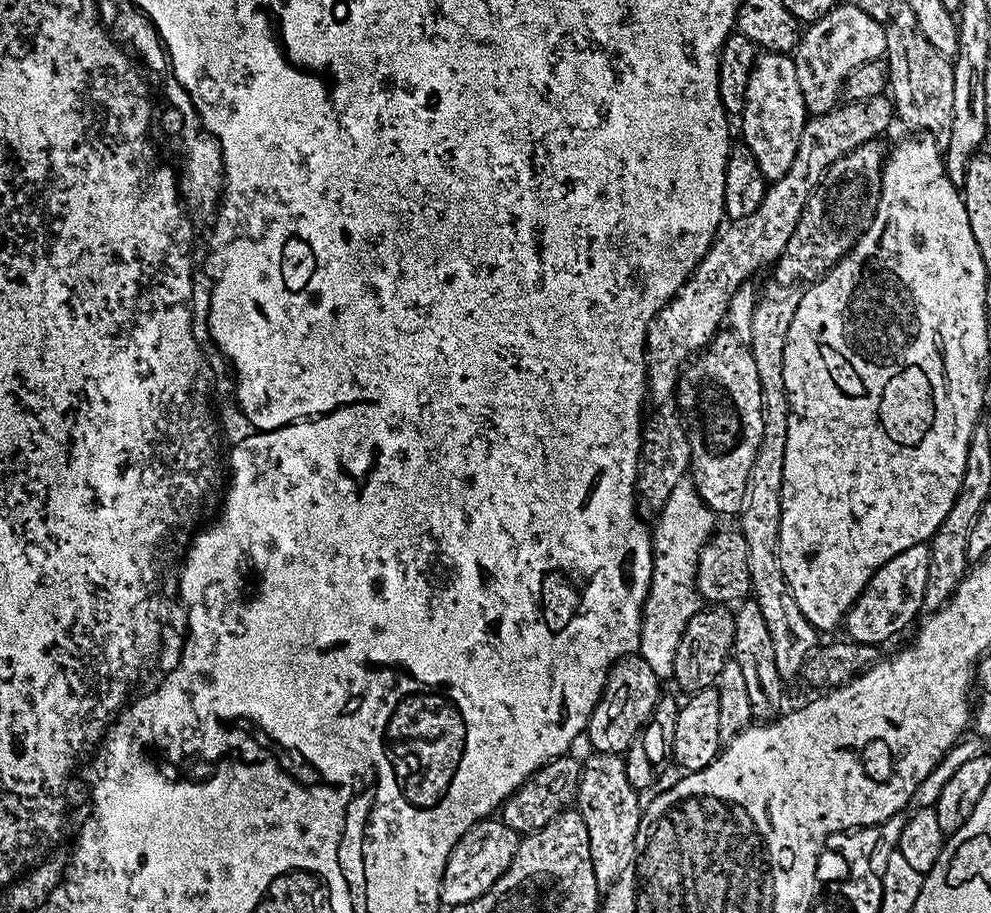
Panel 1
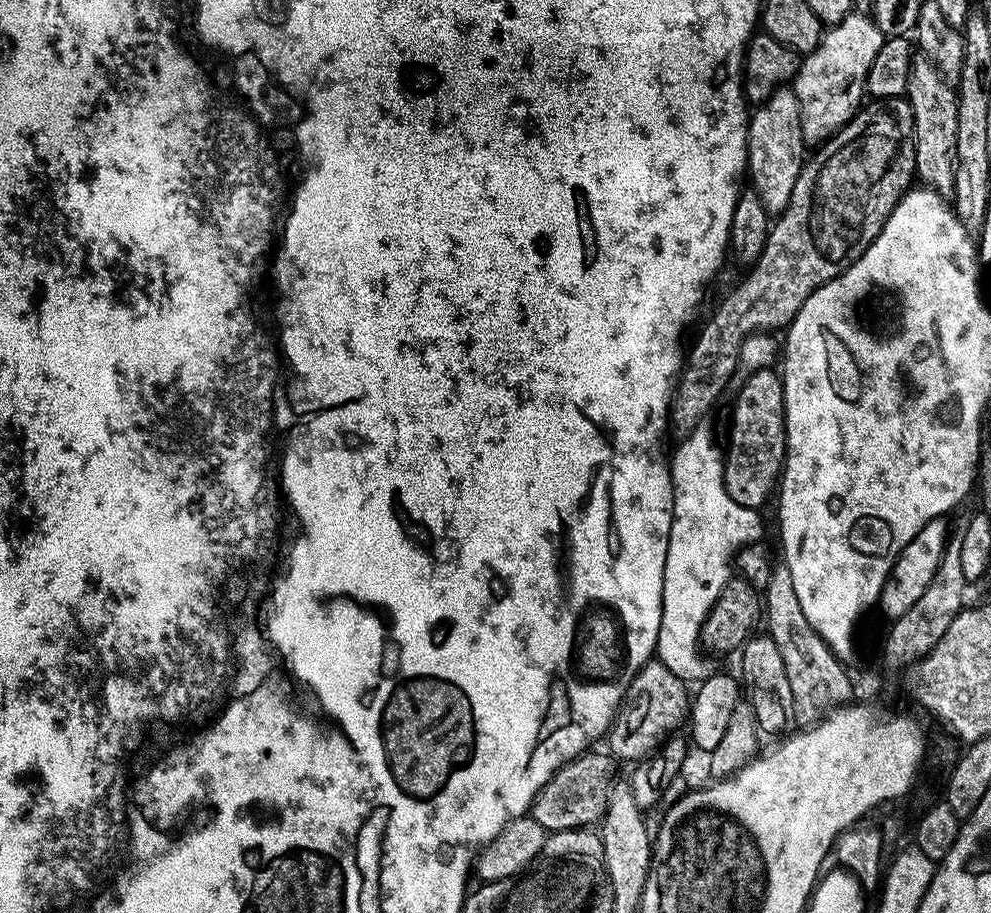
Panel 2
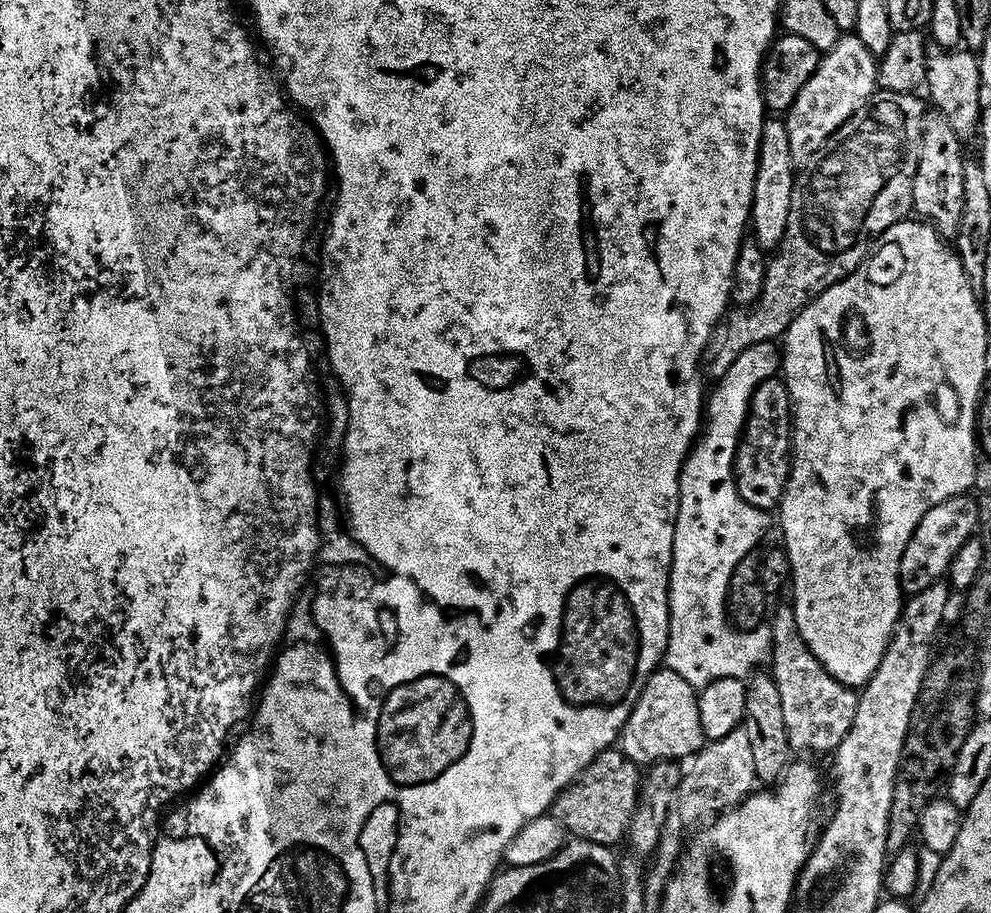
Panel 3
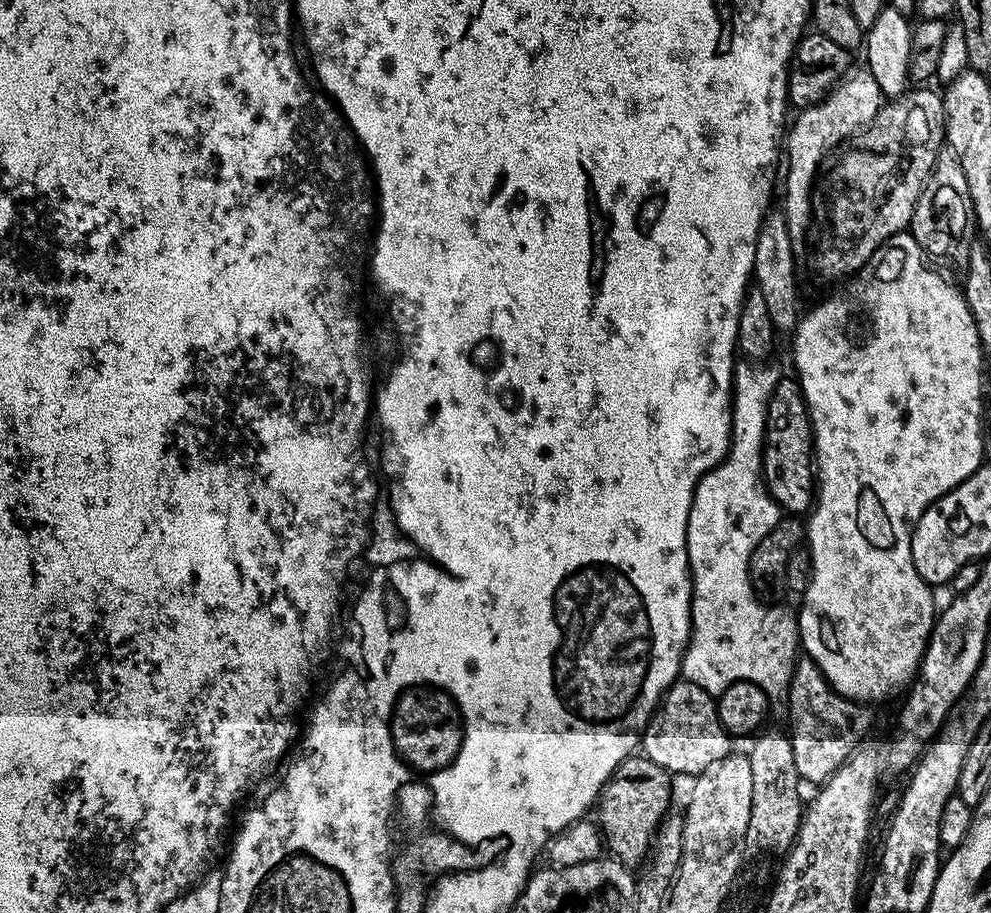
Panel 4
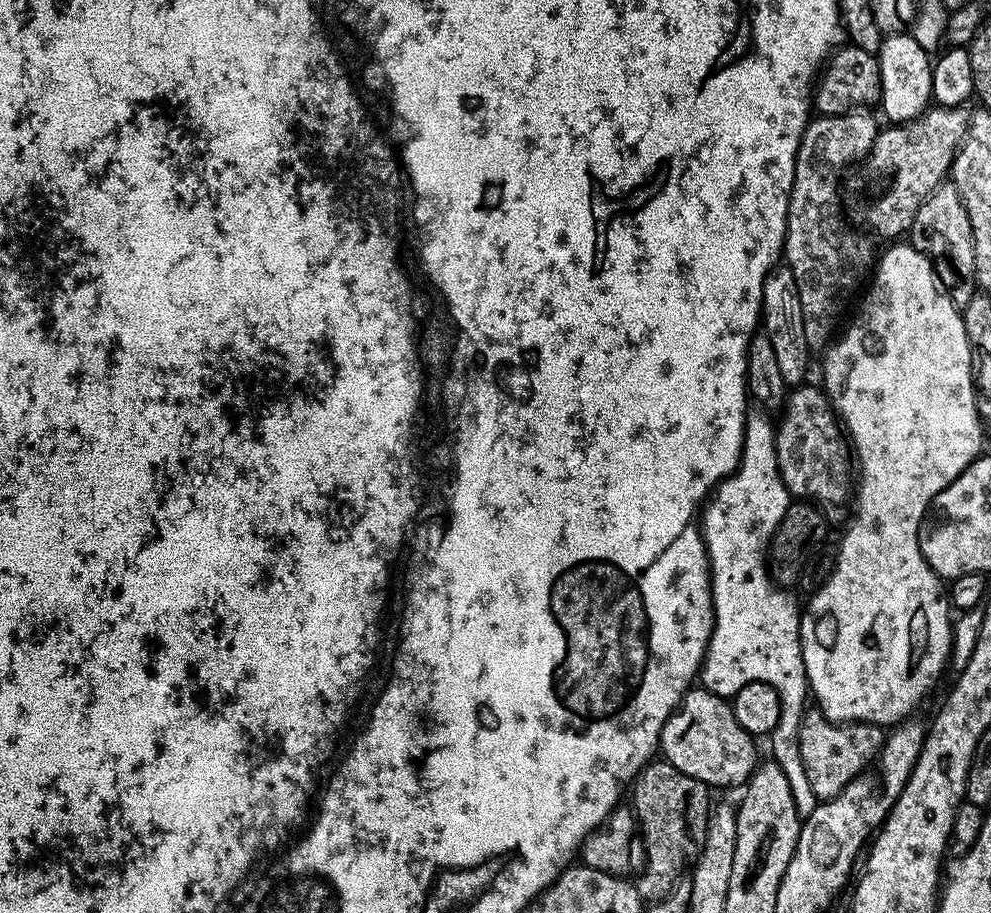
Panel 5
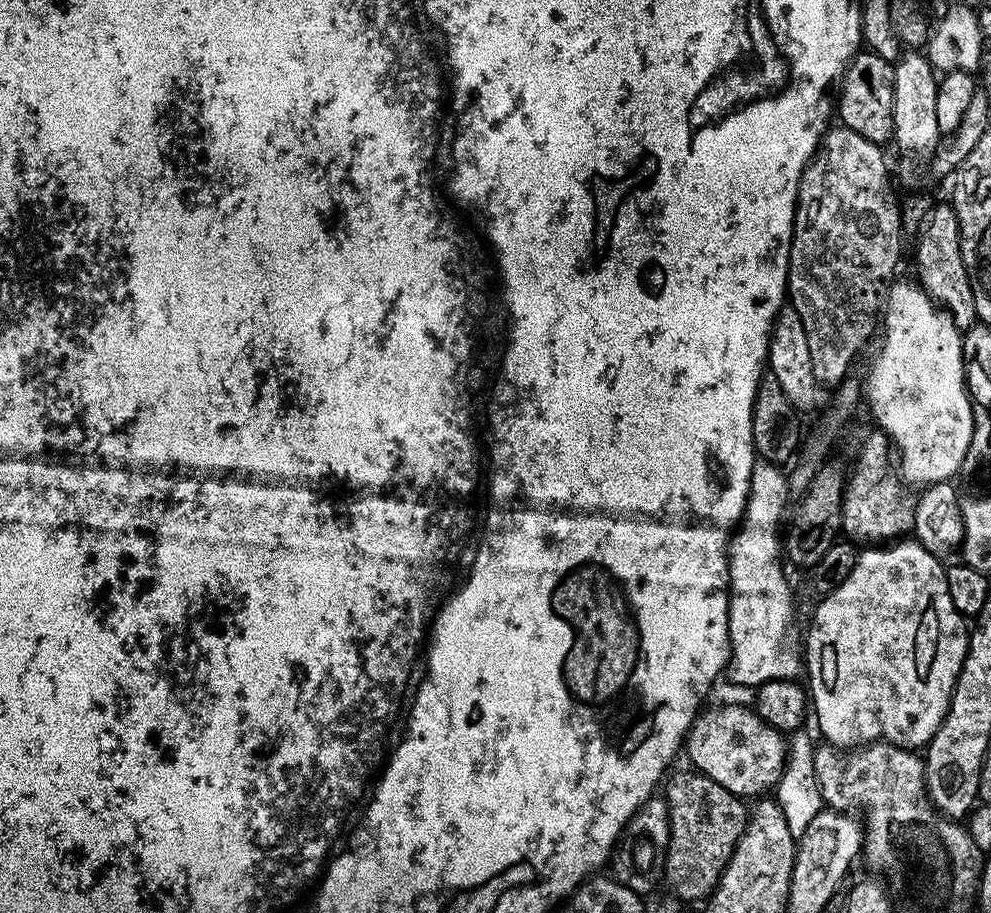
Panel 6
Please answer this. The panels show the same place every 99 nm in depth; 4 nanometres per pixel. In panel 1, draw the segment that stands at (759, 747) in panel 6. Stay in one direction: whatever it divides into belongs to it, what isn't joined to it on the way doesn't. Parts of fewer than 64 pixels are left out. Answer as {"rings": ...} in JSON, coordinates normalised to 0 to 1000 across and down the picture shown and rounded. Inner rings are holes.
{"rings":[[[645,716],[631,719],[614,735],[614,746],[609,749],[609,758],[599,773],[593,788],[591,811],[603,824],[633,825],[638,812],[646,804],[651,791],[658,784],[663,769],[668,761],[667,742],[660,738]]]}

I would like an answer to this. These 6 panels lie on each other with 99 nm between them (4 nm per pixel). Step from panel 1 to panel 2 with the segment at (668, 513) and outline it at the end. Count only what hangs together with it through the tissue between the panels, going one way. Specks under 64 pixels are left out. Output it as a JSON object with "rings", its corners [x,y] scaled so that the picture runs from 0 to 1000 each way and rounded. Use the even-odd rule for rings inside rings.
{"rings":[[[717,463],[704,465],[694,478],[689,479],[679,499],[675,503],[677,532],[680,537],[680,563],[678,564],[676,589],[672,602],[672,624],[668,637],[668,681],[664,686],[664,703],[661,717],[684,744],[705,747],[719,739],[720,732],[710,723],[706,691],[708,681],[716,673],[729,642],[740,630],[740,616],[747,601],[770,590],[769,564],[764,558],[749,554],[737,545],[731,532],[730,492],[719,483]]]}

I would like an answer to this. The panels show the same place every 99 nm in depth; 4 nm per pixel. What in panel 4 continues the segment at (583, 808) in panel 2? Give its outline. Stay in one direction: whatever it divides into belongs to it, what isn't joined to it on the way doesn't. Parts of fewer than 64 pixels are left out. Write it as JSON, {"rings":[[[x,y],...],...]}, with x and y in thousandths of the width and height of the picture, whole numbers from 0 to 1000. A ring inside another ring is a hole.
{"rings":[[[639,826],[629,832],[605,866],[600,897],[613,932],[627,946],[645,949],[650,945],[654,930],[658,928],[662,906],[676,888],[674,875],[678,872],[678,859],[674,854],[677,854],[676,848],[668,839],[656,835],[648,826]]]}

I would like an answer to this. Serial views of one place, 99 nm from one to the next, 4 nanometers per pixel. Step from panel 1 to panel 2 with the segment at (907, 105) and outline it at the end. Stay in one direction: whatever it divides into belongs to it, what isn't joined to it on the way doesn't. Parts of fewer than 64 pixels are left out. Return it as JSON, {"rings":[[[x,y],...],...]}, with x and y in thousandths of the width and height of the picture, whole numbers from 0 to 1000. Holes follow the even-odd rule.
{"rings":[[[924,64],[916,81],[914,108],[920,122],[920,150],[924,157],[924,193],[927,200],[951,216],[960,216],[965,189],[967,142],[967,106],[964,95],[945,76],[939,66]]]}

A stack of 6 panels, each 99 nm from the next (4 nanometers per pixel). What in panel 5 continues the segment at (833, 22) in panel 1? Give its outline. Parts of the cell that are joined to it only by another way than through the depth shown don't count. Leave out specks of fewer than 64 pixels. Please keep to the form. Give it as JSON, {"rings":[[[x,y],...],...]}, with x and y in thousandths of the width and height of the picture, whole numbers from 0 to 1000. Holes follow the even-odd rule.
{"rings":[[[857,120],[843,127],[824,126],[816,130],[815,141],[805,160],[789,280],[793,292],[801,300],[801,309],[805,309],[813,375],[819,383],[830,382],[841,371],[848,341],[855,335],[864,314],[873,310],[882,285],[877,260],[867,258],[859,250],[861,246],[850,231],[850,215],[848,219],[843,199],[836,194],[836,175],[848,180],[863,171],[871,173],[879,166],[886,137],[876,123],[879,122]]]}

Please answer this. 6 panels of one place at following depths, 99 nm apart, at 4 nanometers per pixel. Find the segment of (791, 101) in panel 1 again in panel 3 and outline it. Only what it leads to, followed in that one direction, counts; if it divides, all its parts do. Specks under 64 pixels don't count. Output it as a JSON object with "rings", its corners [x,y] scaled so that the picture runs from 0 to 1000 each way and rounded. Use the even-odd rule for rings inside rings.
{"rings":[[[772,130],[769,138],[769,156],[765,169],[765,186],[761,202],[761,217],[759,218],[759,234],[757,238],[757,252],[762,263],[772,274],[786,272],[797,239],[797,212],[801,208],[805,188],[801,183],[801,176],[797,169],[797,151],[793,147],[793,138],[790,130]]]}

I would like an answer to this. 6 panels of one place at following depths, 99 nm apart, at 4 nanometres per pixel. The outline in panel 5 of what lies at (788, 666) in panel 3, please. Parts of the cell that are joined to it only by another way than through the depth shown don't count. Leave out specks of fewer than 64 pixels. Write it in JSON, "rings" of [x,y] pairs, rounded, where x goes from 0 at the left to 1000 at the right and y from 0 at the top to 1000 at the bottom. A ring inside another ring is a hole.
{"rings":[[[826,778],[812,779],[809,800],[805,804],[805,821],[809,821],[809,839],[813,842],[813,853],[816,854],[817,865],[821,865],[824,877],[842,875],[887,828],[893,809],[893,798],[887,793],[845,791],[836,789]]]}

